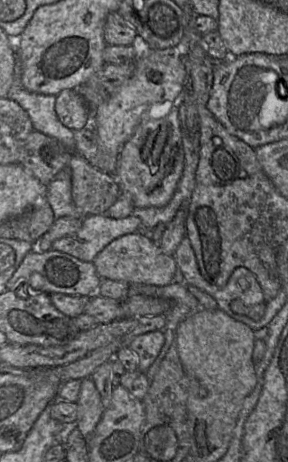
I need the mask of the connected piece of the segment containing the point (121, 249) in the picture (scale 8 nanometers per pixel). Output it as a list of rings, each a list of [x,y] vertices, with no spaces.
[[[147,232],[125,234],[111,241],[92,261],[101,279],[124,281],[131,284],[166,286],[174,281],[177,270],[173,256],[162,252]]]

